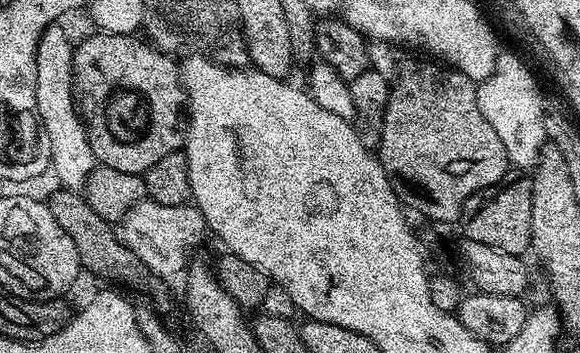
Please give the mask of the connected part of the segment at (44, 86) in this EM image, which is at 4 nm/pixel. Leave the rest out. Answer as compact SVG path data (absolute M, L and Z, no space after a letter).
M53 25L43 31L36 53L36 109L44 125L44 133L48 133L48 145L52 145L52 161L50 162L52 175L55 175L62 182L59 184L66 189L81 188L96 166L92 145L88 145L86 127L82 123L82 117L74 102L74 48L75 44L70 43L62 25Z

